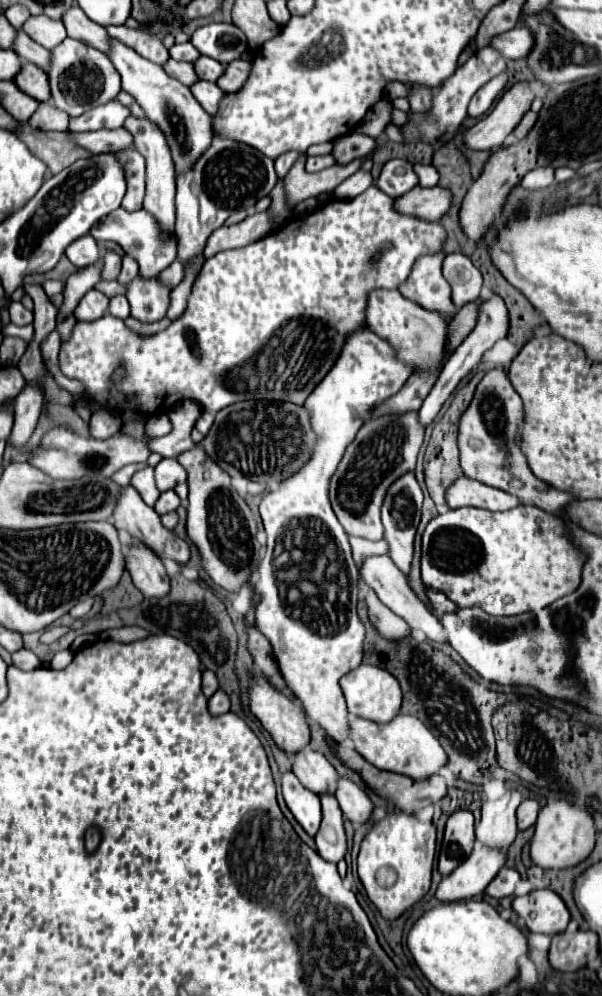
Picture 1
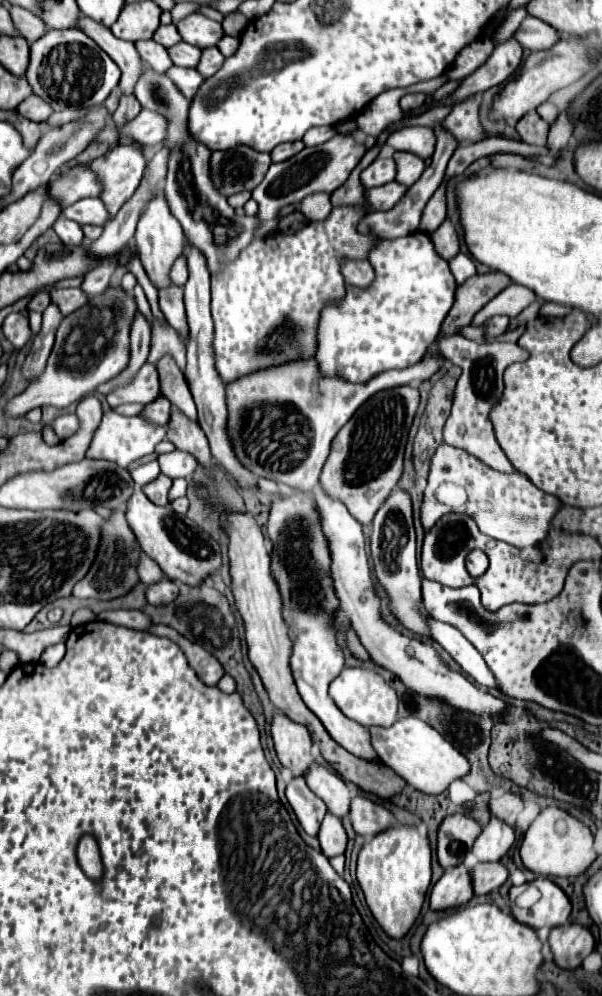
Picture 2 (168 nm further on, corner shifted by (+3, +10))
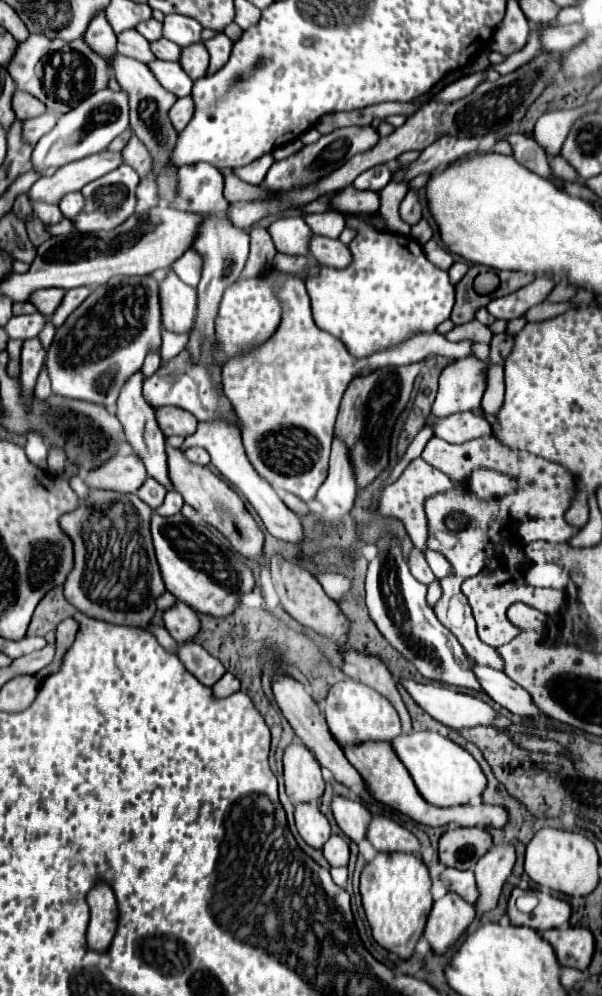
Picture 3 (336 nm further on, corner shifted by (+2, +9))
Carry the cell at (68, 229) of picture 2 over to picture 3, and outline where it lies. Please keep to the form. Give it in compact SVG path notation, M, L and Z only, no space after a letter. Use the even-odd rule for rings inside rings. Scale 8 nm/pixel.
M33 201L33 213L43 223L59 223L61 217L63 217L57 205L49 205L49 203L43 203L43 201Z

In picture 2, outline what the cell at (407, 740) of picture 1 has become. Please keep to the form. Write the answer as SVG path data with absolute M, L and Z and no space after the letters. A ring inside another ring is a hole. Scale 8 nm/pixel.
M408 716L408 718L398 718L392 726L382 728L382 726L372 726L368 728L370 738L372 738L372 748L376 756L390 766L396 774L400 774L408 786L426 792L426 794L440 794L448 788L448 784L456 778L462 778L468 774L468 760L452 746L440 732L436 732L432 726L424 724L420 718Z

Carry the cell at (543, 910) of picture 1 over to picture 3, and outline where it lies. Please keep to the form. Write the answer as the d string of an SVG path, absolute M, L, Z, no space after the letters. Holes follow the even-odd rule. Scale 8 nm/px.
M515 889L511 893L509 905L507 905L507 915L509 915L511 923L517 927L529 927L535 931L545 931L545 929L555 929L555 927L565 925L571 917L571 907L565 901L553 897L549 891L541 891L539 893L539 905L529 915L523 915L515 907L515 899L519 897L517 893L519 893L519 889Z

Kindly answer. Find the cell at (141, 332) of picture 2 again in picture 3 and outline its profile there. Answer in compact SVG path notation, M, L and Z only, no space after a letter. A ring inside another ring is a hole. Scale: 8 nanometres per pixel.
M135 373L121 389L121 395L117 399L117 419L121 421L123 429L125 429L125 439L127 443L133 447L133 451L139 455L139 459L143 461L149 477L153 477L157 483L161 483L167 491L173 491L173 483L169 481L167 475L167 457L165 457L165 437L161 433L161 429L157 429L157 419L155 419L155 409L143 399L141 393L141 385L143 385L143 377L141 373Z

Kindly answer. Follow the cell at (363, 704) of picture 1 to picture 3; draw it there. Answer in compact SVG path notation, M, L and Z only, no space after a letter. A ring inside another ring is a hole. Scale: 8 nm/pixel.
M353 679L339 681L329 689L329 695L325 699L325 721L329 733L339 745L359 745L365 741L389 743L401 735L401 723L393 705L389 705L389 701L375 689L369 689L367 685Z

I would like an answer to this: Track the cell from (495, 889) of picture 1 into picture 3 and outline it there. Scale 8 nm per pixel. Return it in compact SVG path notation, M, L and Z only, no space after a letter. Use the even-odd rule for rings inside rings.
M445 869L441 873L441 881L447 891L457 893L467 903L477 901L477 885L473 879L473 871L459 871L459 869Z

